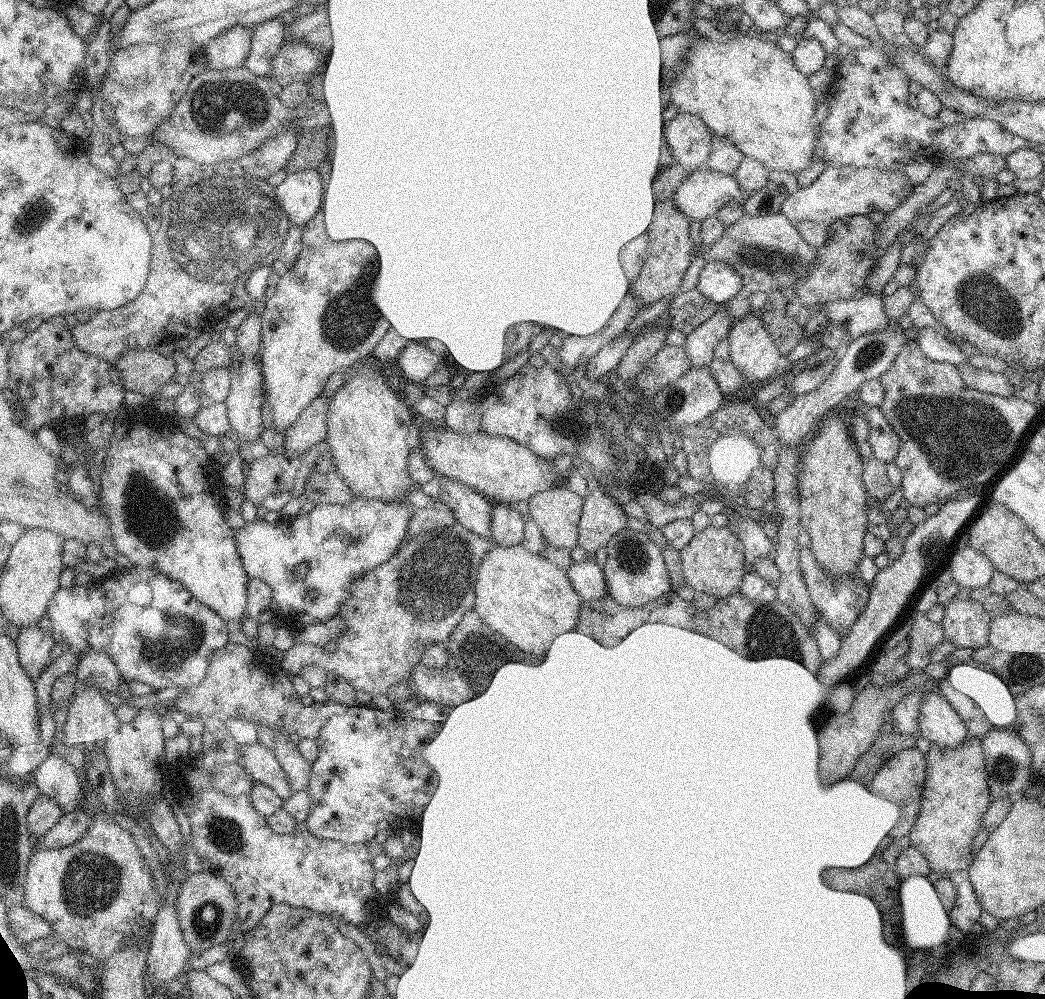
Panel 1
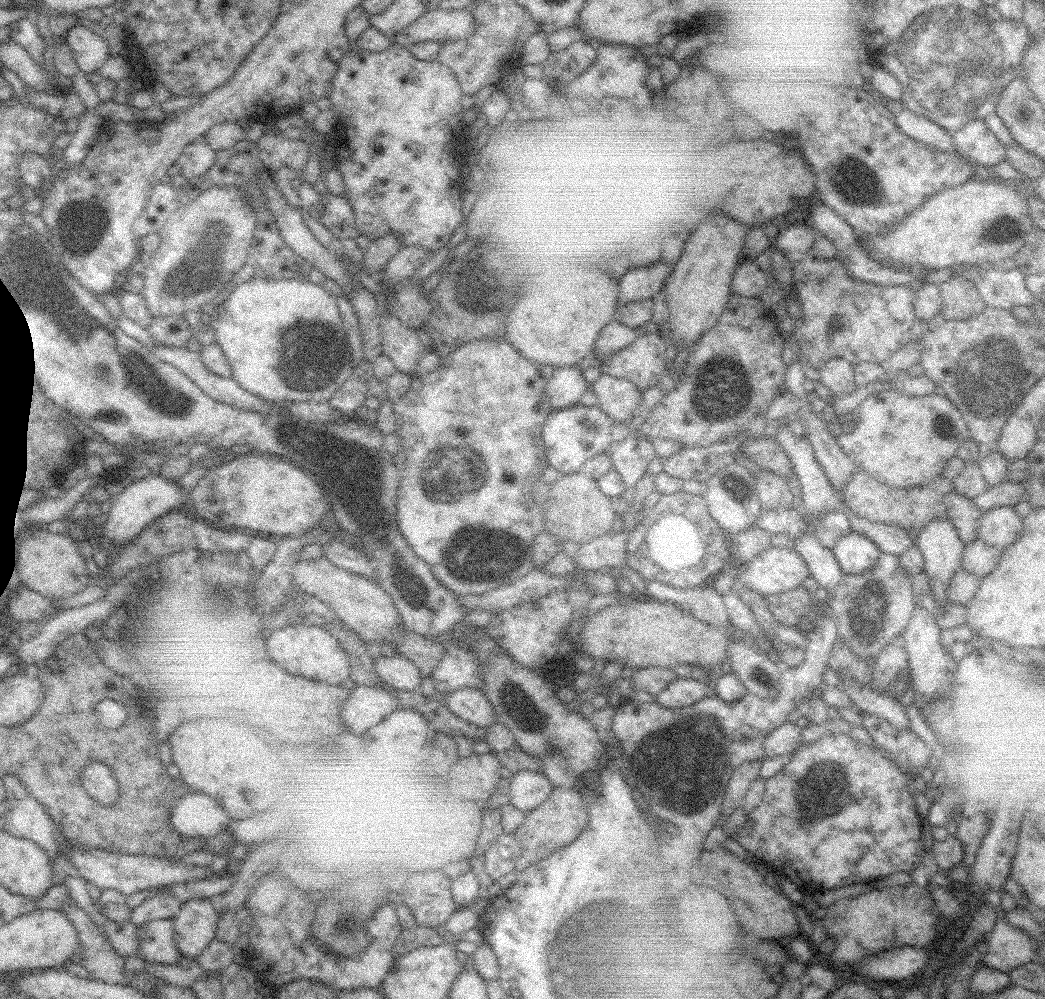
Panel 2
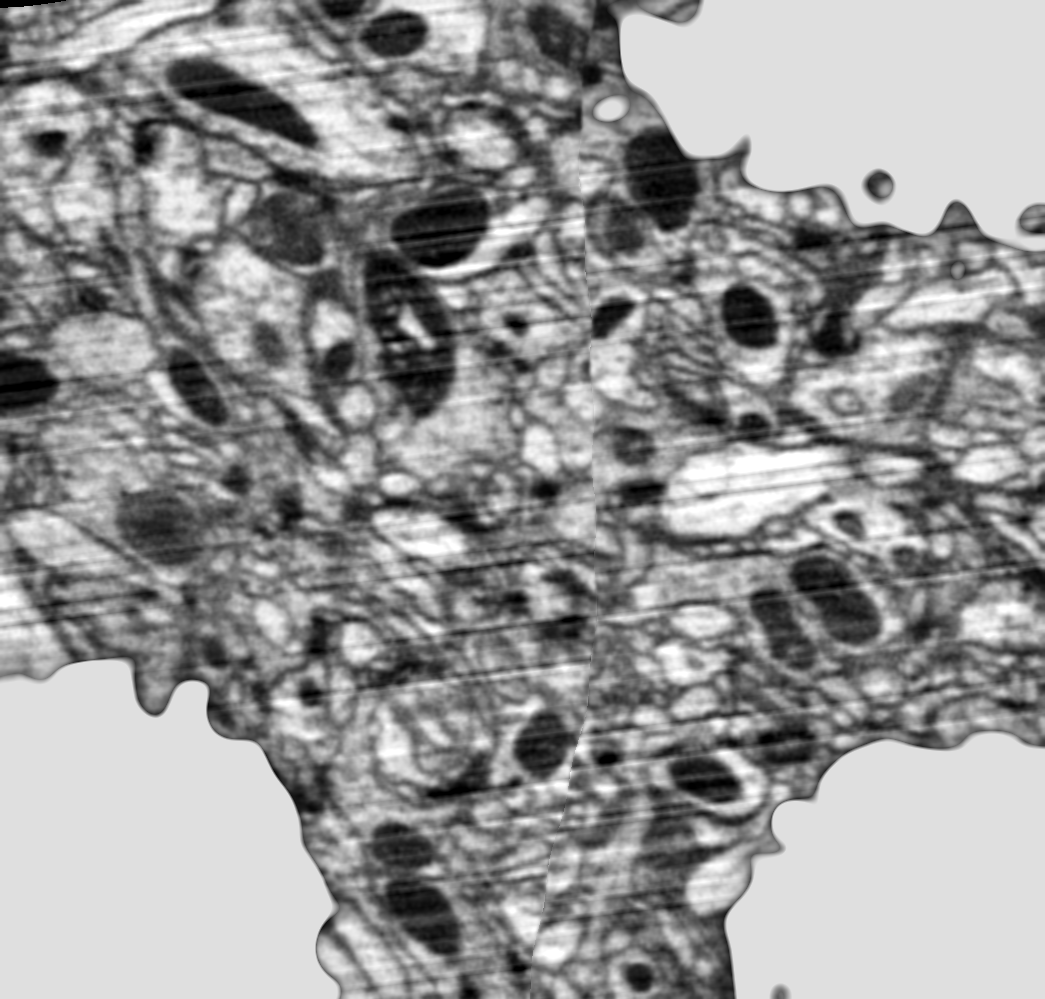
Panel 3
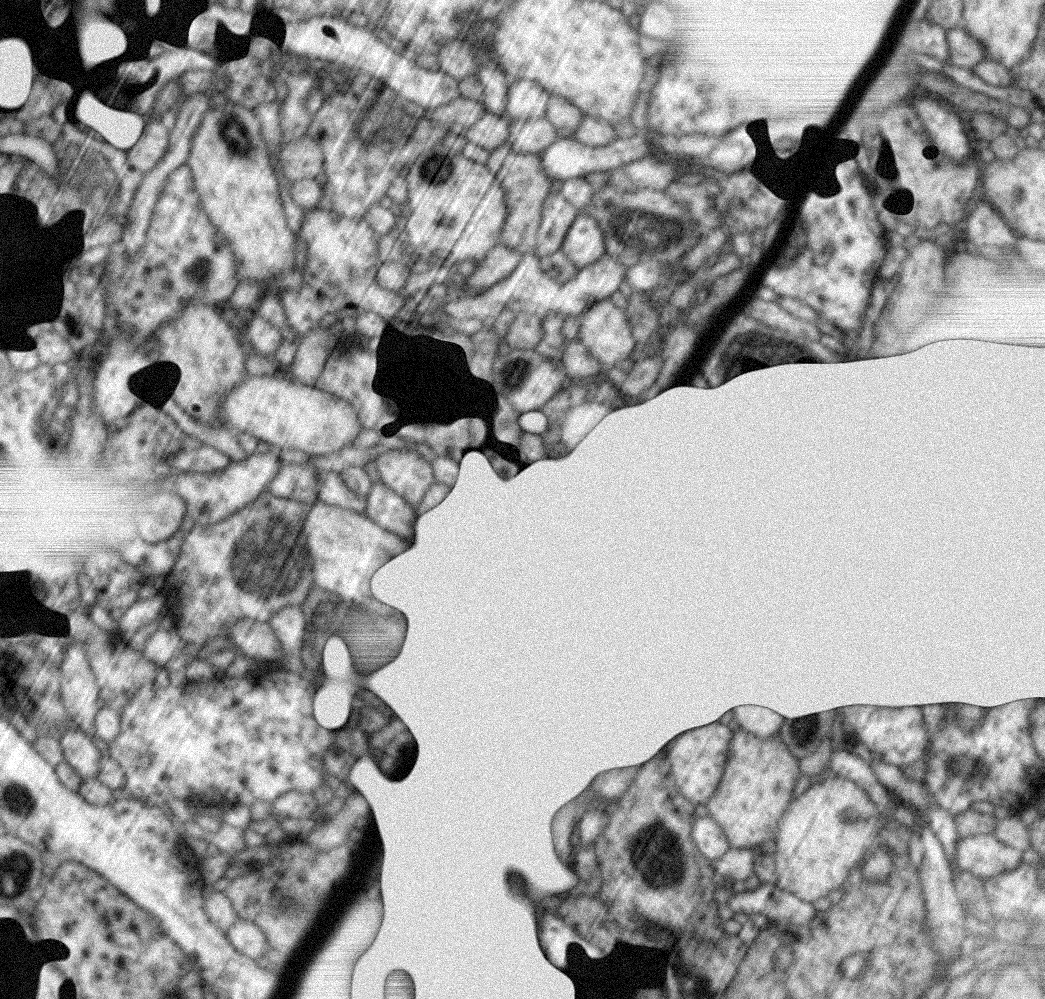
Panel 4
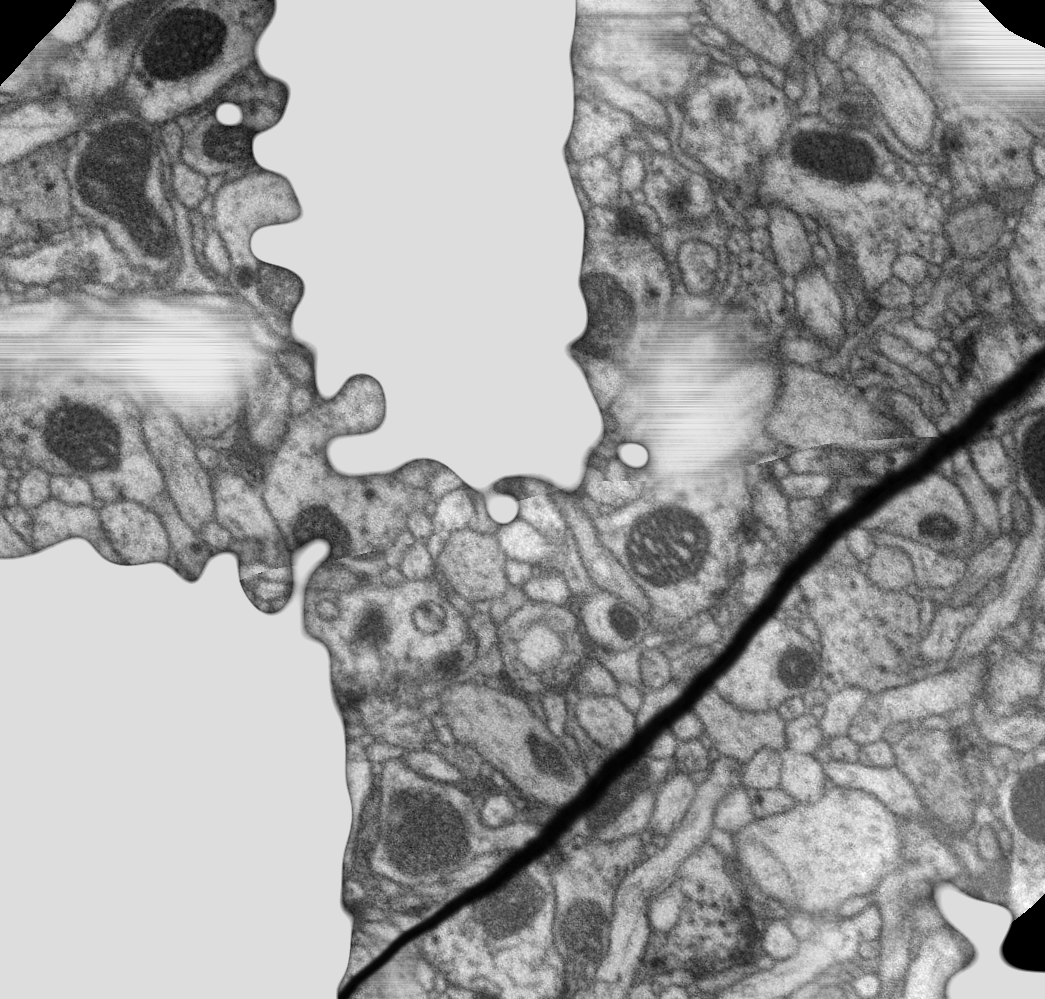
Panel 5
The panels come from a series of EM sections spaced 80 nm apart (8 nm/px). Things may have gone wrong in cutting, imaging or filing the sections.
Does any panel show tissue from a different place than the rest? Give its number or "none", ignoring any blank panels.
3

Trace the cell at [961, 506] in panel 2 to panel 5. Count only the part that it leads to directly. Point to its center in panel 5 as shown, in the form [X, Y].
[762, 770]

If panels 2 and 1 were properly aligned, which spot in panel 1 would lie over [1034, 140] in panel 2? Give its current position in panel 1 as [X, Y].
[292, 135]

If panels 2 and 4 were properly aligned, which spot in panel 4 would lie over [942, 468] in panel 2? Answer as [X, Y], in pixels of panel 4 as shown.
[479, 166]

